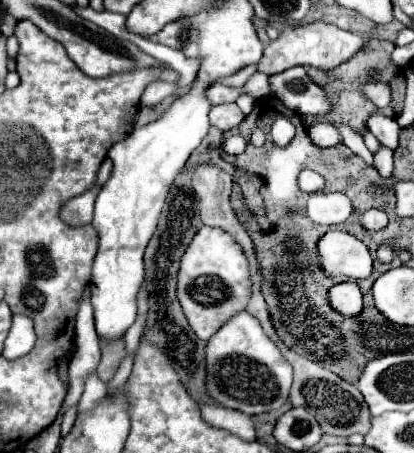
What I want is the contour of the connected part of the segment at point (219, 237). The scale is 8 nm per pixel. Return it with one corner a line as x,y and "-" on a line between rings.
203,226
181,258
177,296
191,328
201,340
209,340
235,312
243,312
251,298
251,272
237,240
221,228

